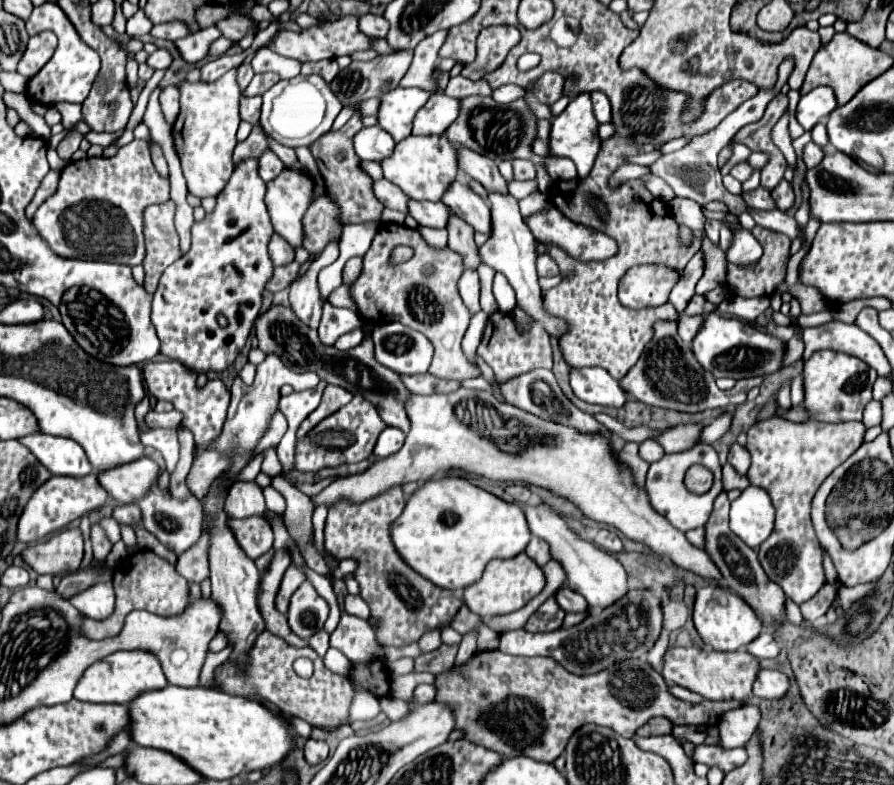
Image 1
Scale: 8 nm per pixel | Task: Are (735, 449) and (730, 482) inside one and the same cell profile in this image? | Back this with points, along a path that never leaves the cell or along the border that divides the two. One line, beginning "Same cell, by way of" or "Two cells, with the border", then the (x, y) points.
Two cells, with the border (727, 463), (730, 463), (736, 469), (736, 472), (738, 472), (738, 474), (747, 475)

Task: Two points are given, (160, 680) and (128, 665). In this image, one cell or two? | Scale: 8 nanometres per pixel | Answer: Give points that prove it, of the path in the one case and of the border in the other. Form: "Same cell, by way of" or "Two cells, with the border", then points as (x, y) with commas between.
Same cell, by way of (143, 675)

